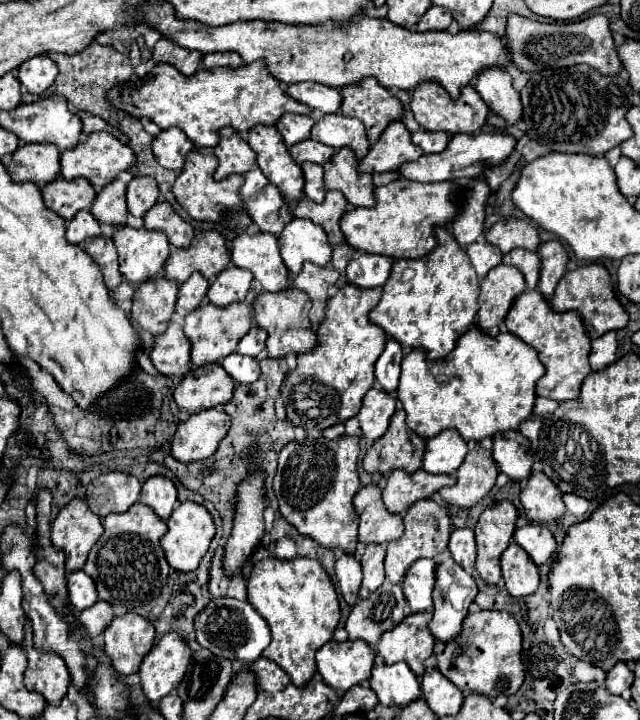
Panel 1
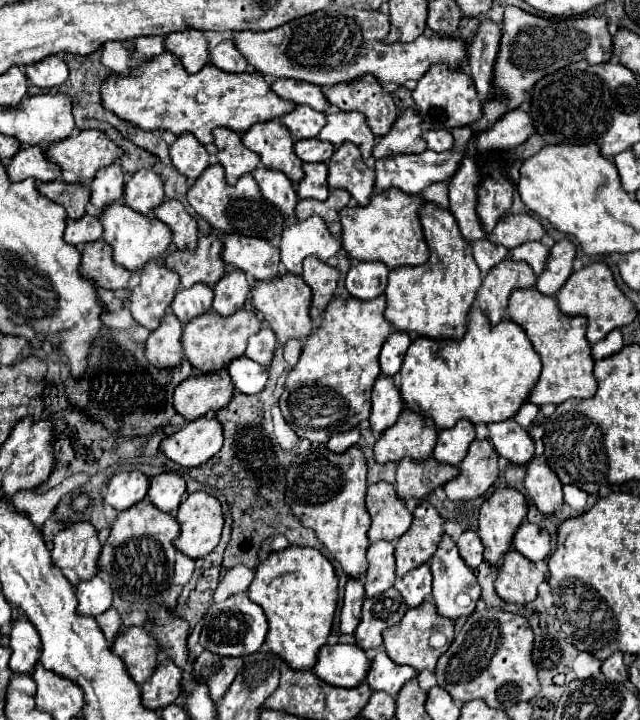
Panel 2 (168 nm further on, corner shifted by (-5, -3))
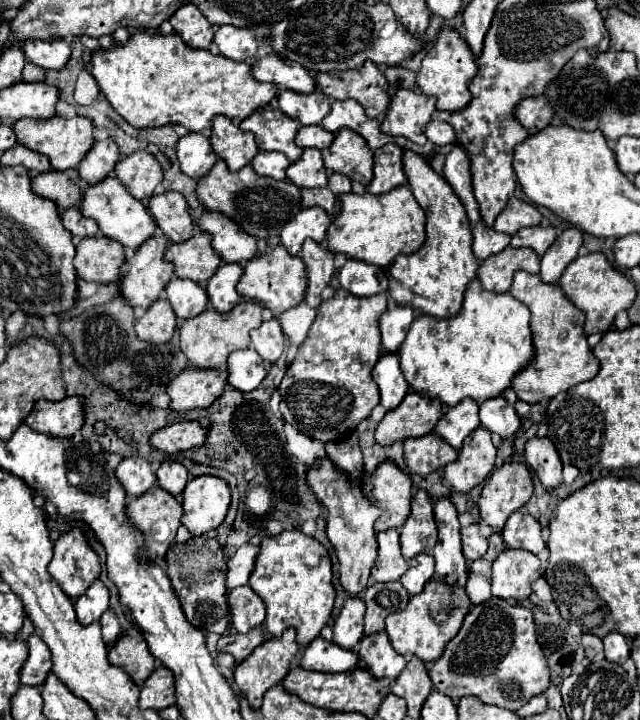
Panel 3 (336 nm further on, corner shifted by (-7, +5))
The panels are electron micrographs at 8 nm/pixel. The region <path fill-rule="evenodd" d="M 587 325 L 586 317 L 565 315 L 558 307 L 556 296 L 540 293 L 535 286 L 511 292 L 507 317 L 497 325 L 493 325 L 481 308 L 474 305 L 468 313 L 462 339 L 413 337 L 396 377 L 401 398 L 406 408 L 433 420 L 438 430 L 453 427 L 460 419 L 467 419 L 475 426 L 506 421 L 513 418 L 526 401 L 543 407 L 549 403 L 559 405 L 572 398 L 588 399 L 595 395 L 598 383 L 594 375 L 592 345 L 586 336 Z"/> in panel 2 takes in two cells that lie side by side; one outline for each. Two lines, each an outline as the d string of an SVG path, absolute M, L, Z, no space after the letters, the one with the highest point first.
M535 286L511 292L507 317L521 325L542 361L540 377L529 390L526 401L543 407L549 403L559 405L567 399L588 399L595 395L598 383L594 375L592 345L586 336L586 317L565 315L558 307L556 296L540 293Z
M474 305L468 313L462 339L434 340L424 336L413 337L396 379L405 407L421 416L429 417L440 430L455 426L460 419L467 419L477 426L513 418L521 405L526 403L529 390L537 383L541 370L541 358L521 325L508 317L493 325L481 308Z

